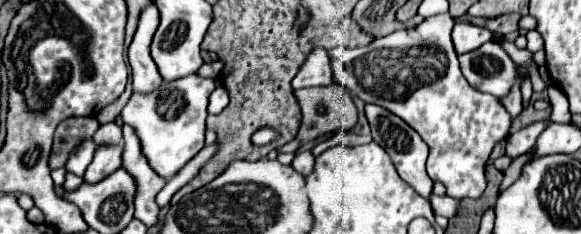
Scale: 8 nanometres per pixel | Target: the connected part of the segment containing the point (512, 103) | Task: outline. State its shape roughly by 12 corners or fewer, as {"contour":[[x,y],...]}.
{"contour":[[518,66],[518,81],[510,94],[500,98],[512,118],[522,112],[520,80],[524,66]]}

